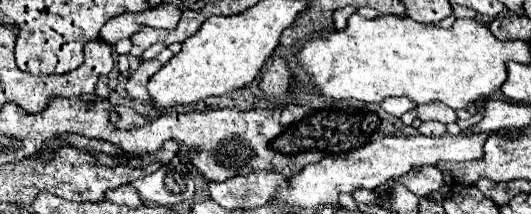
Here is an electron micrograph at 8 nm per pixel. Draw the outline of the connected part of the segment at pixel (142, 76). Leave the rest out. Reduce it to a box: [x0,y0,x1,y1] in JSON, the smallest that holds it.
[126,49,174,103]

